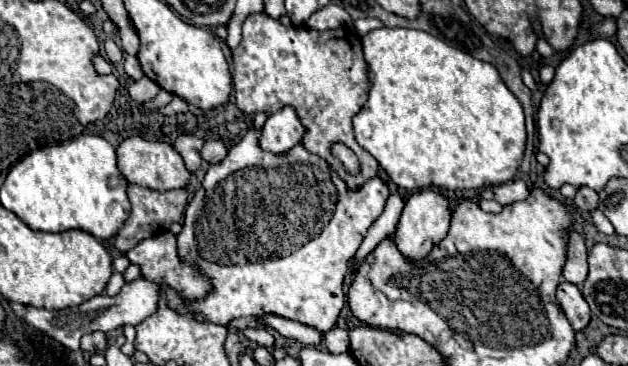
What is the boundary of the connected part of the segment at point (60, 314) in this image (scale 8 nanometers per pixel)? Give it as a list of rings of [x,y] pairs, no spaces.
[[[137,278],[129,284],[125,284],[123,290],[115,298],[99,294],[99,296],[83,302],[81,306],[65,308],[65,310],[39,310],[33,306],[25,306],[23,320],[31,328],[43,332],[45,336],[51,336],[53,340],[61,342],[63,346],[67,346],[71,350],[79,350],[81,336],[95,332],[95,330],[109,332],[109,330],[121,328],[125,324],[137,326],[141,320],[145,320],[145,316],[153,314],[153,308],[157,308],[157,288],[153,288],[153,284],[145,284],[145,280]]]

